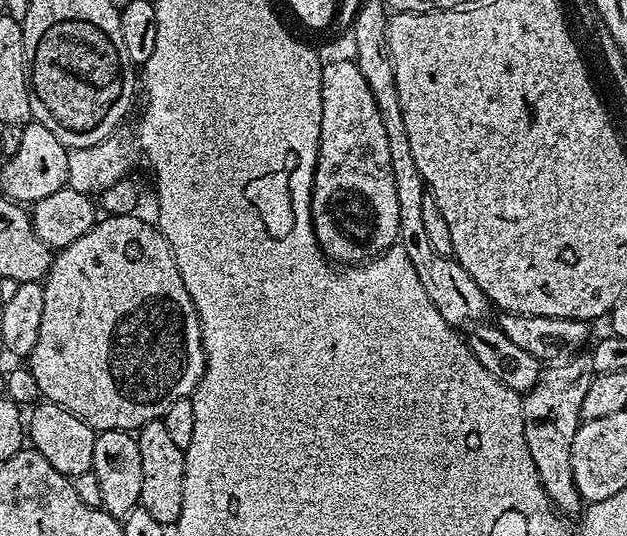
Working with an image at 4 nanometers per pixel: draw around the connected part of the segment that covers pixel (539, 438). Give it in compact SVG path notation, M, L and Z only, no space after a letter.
M580 352L548 365L536 386L522 395L523 431L525 444L529 444L529 456L533 456L533 468L537 468L547 499L563 516L582 511L585 506L573 480L573 440L581 425L581 403L595 376L590 353Z

